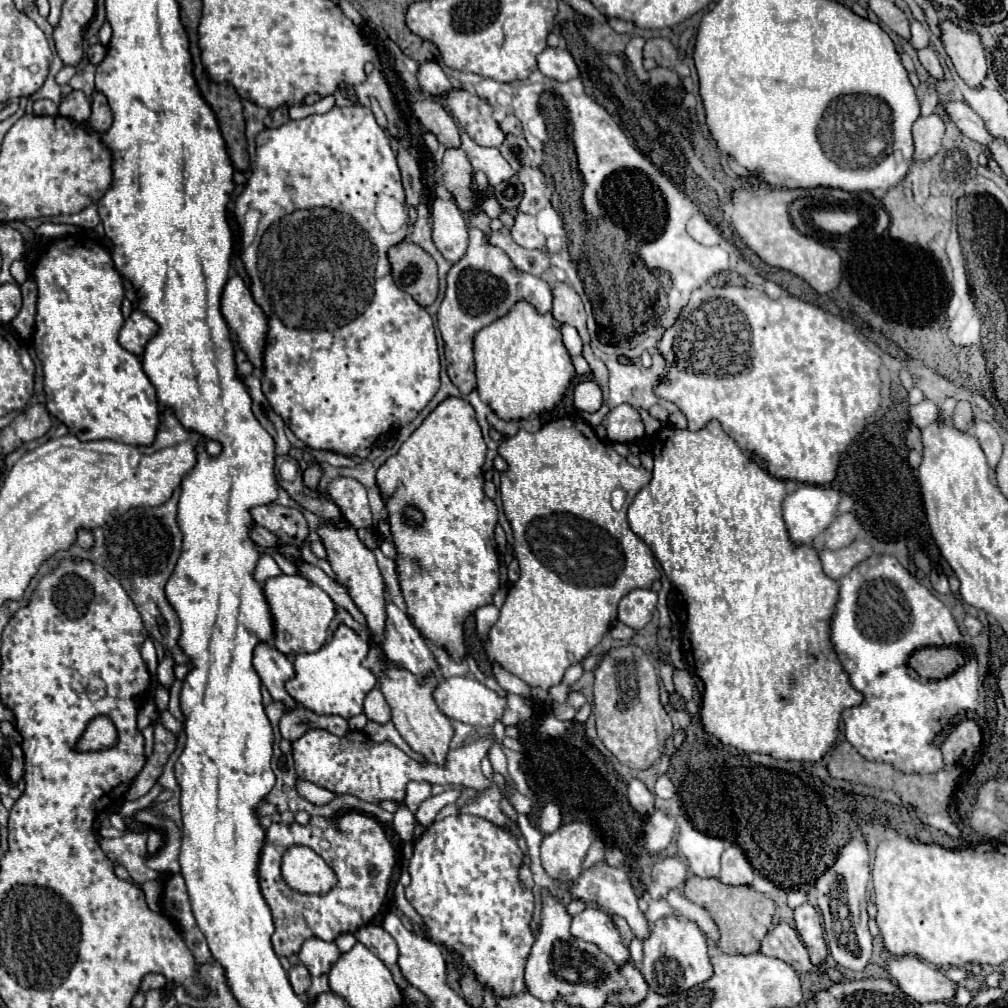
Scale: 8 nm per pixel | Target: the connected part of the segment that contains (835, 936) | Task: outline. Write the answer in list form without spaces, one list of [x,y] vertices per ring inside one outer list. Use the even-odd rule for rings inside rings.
[[[854,832],[836,854],[834,864],[826,868],[826,872],[816,880],[818,908],[824,918],[830,954],[840,966],[854,972],[864,970],[872,954],[872,936],[868,932],[868,914],[866,914],[866,886],[870,880],[868,862],[870,862],[868,844],[860,836],[860,832]]]

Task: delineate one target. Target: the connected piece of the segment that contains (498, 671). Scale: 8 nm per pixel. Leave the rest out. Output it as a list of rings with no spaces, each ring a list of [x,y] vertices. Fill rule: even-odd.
[[[494,664],[494,678],[498,680],[498,684],[500,684],[506,692],[518,694],[518,696],[524,696],[524,698],[530,696],[530,690],[532,690],[532,688],[530,688],[528,684],[524,684],[520,678],[516,678],[516,676],[508,674],[506,670],[502,670],[498,664]]]

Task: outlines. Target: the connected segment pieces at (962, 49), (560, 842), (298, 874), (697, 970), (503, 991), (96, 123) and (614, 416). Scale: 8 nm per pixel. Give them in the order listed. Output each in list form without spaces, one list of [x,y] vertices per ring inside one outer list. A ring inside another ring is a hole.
[[[952,20],[940,22],[942,44],[946,54],[950,56],[956,72],[968,84],[978,88],[986,76],[986,58],[978,32],[966,32],[956,26]]]
[[[586,822],[562,824],[556,832],[544,834],[540,856],[544,870],[562,882],[570,882],[580,874],[582,860],[594,834]]]
[[[292,846],[282,860],[282,876],[290,888],[306,894],[325,894],[337,882],[333,870],[308,846]]]
[[[666,916],[650,926],[650,936],[644,940],[644,960],[642,974],[650,990],[658,994],[676,994],[678,990],[690,990],[692,986],[706,982],[714,970],[708,956],[708,940],[704,932],[692,920],[682,920],[680,916]]]
[[[458,814],[432,822],[414,842],[414,852],[407,871],[412,882],[406,887],[406,900],[424,918],[426,936],[432,942],[442,942],[456,950],[460,958],[456,966],[470,966],[478,980],[492,988],[498,996],[514,996],[524,992],[524,964],[534,944],[530,932],[530,918],[534,912],[534,896],[518,882],[518,868],[524,852],[518,848],[512,834],[504,832],[490,820]]]
[[[100,92],[92,98],[92,116],[88,122],[96,132],[106,132],[112,126],[112,112],[108,108],[106,96]]]
[[[620,404],[612,408],[604,420],[606,434],[612,442],[634,442],[644,436],[644,424],[640,414],[630,404]]]

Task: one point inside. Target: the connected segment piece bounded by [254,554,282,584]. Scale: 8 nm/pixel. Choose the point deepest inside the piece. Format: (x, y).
(266, 568)

